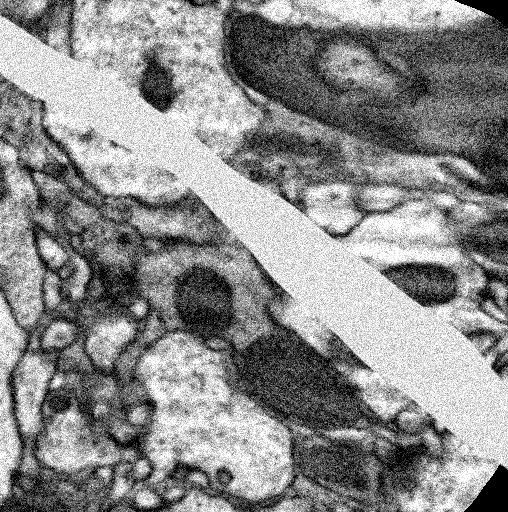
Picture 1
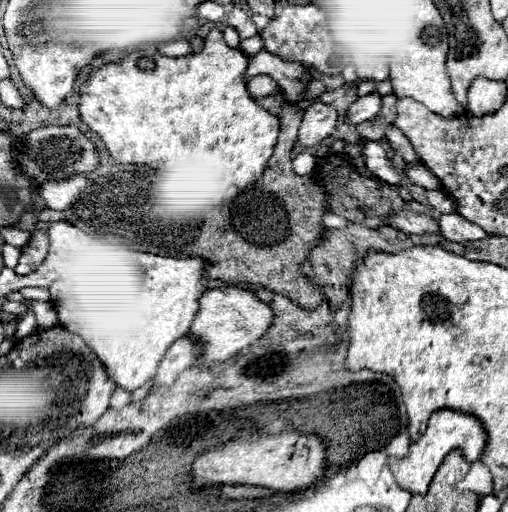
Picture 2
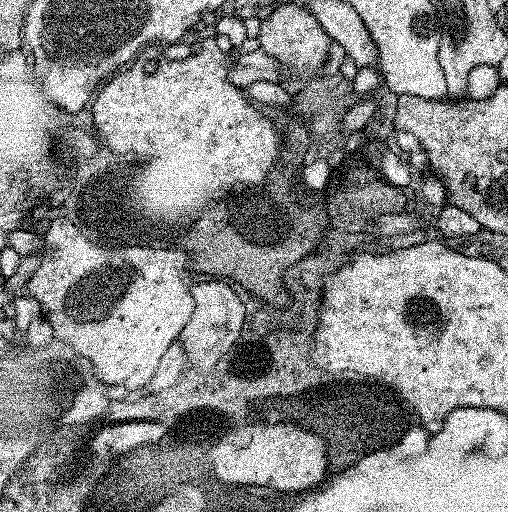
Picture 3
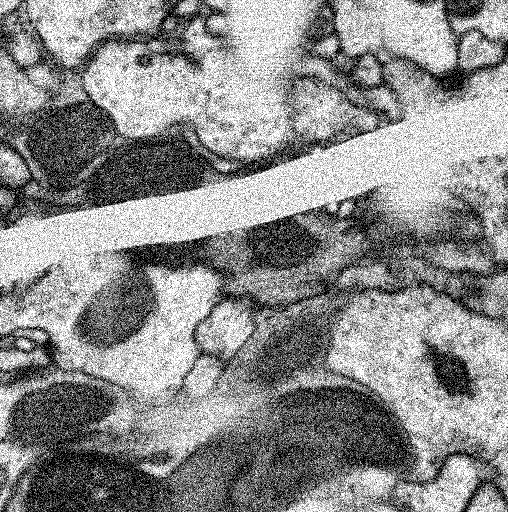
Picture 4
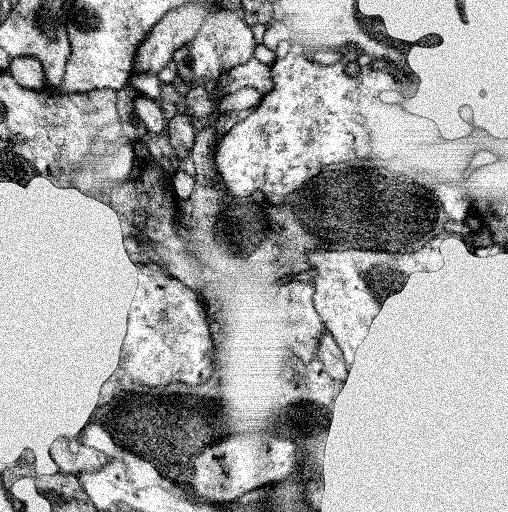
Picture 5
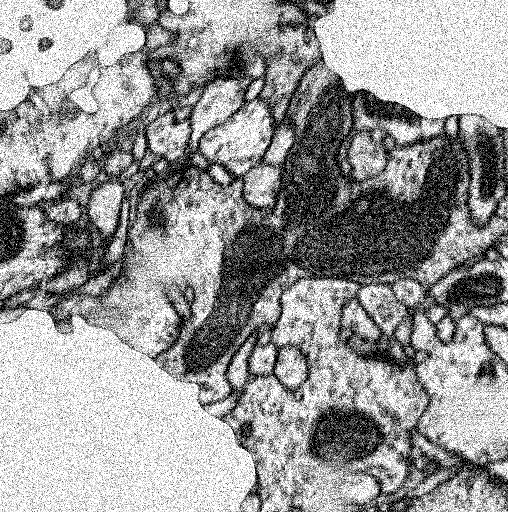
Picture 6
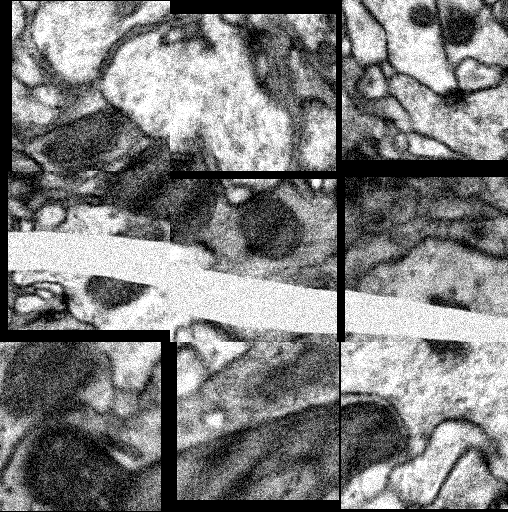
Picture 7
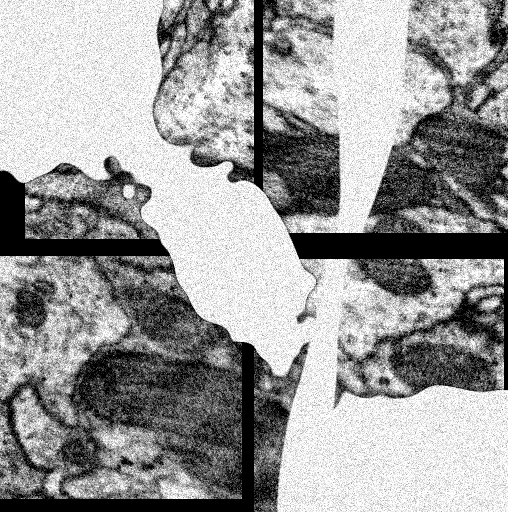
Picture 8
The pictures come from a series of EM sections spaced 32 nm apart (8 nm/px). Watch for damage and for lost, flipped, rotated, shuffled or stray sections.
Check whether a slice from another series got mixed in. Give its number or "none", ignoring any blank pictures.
6

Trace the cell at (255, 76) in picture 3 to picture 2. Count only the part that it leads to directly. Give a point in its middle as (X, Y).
(290, 75)

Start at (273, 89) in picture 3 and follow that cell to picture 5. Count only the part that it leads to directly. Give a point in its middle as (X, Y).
(240, 101)

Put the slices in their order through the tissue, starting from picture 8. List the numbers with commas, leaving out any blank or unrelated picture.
8, 4, 7, 1, 2, 5, 3

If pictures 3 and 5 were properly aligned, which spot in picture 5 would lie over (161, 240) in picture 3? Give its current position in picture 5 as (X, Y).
(339, 242)

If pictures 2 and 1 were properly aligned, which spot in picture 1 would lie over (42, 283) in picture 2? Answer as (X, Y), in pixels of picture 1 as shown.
(483, 314)

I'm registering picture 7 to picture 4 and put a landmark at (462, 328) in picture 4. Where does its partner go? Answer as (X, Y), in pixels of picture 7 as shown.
(464, 270)

